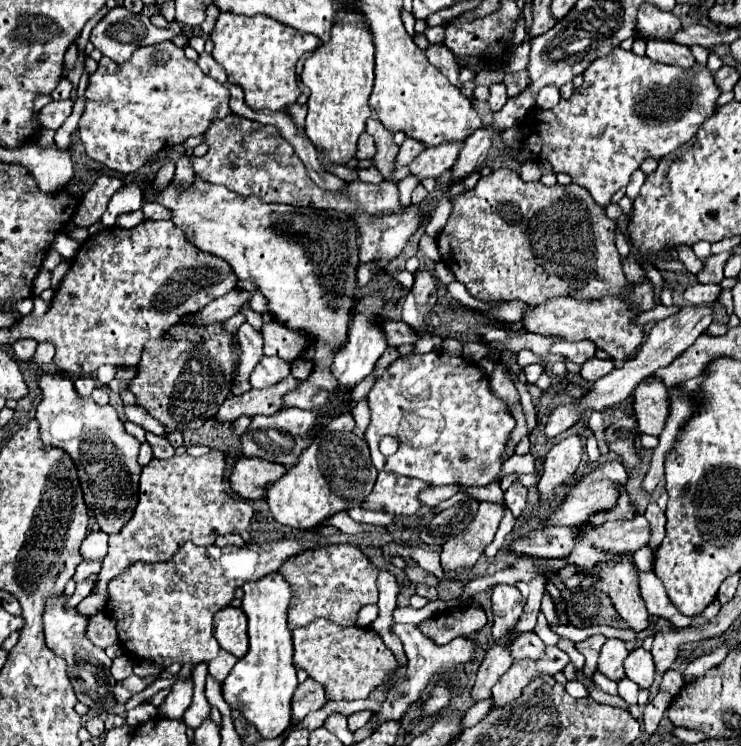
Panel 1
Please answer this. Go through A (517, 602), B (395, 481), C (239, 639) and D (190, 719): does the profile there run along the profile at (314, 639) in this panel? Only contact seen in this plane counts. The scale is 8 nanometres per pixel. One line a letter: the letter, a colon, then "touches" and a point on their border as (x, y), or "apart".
A: apart
B: apart
C: apart
D: apart

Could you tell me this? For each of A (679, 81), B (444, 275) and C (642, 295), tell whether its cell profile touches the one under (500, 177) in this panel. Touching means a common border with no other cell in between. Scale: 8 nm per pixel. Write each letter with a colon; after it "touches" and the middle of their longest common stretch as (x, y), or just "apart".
A: touches (589, 193)
B: touches (449, 269)
C: touches (554, 297)

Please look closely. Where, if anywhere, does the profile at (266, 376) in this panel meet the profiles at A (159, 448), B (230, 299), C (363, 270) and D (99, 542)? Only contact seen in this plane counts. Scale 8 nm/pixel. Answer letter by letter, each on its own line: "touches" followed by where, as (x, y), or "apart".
A: apart
B: apart
C: apart
D: apart

